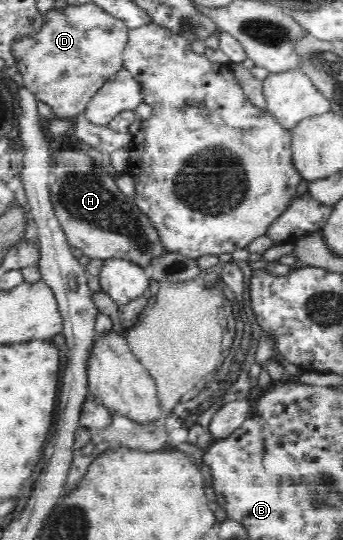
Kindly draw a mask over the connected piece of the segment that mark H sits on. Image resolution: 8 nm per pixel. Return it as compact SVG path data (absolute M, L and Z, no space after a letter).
M57 147L53 154L50 187L55 215L62 225L68 242L82 250L85 260L90 258L103 261L121 259L145 269L168 252L154 220L138 206L133 197L126 196L119 189L116 180L109 178L105 169L96 167L83 152L69 147Z

